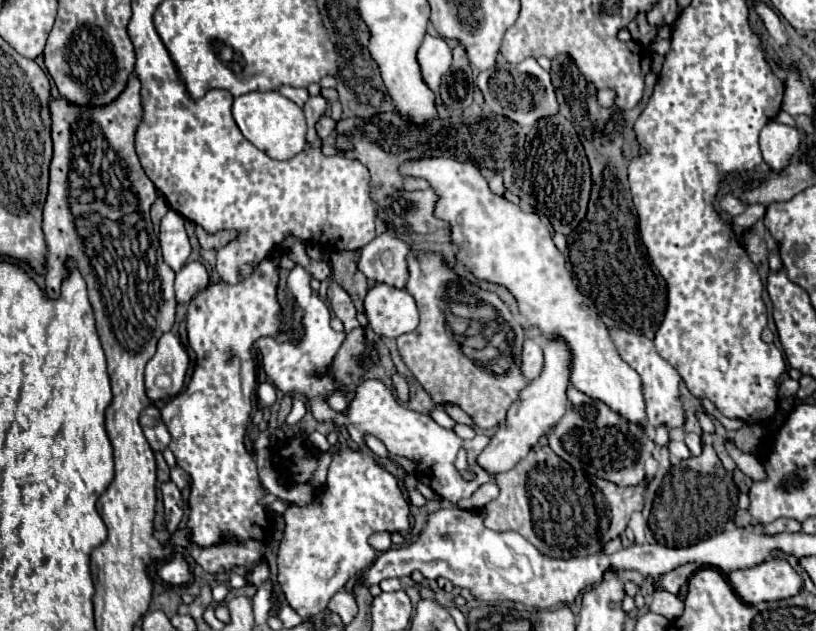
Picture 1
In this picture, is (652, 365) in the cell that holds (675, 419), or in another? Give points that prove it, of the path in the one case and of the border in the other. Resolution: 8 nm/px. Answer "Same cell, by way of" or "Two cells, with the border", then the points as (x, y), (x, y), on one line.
Same cell, by way of (675, 404), (670, 392)

